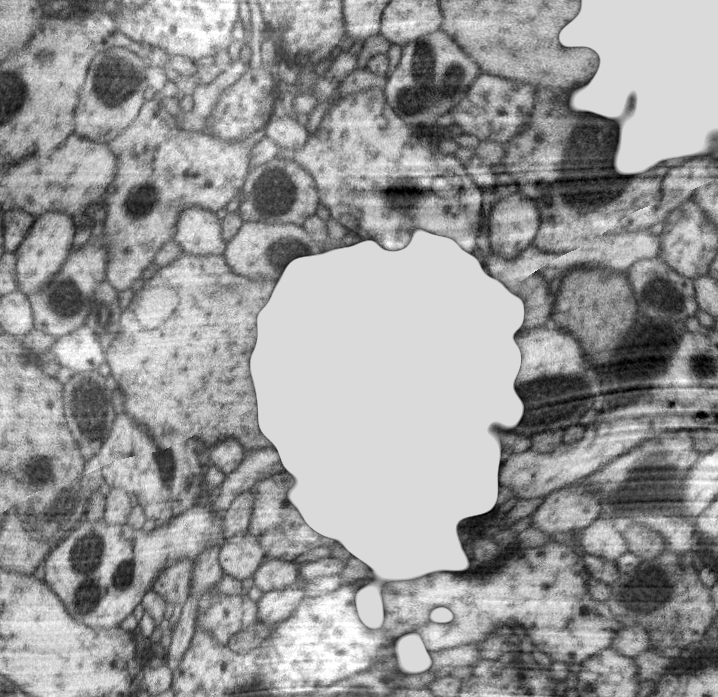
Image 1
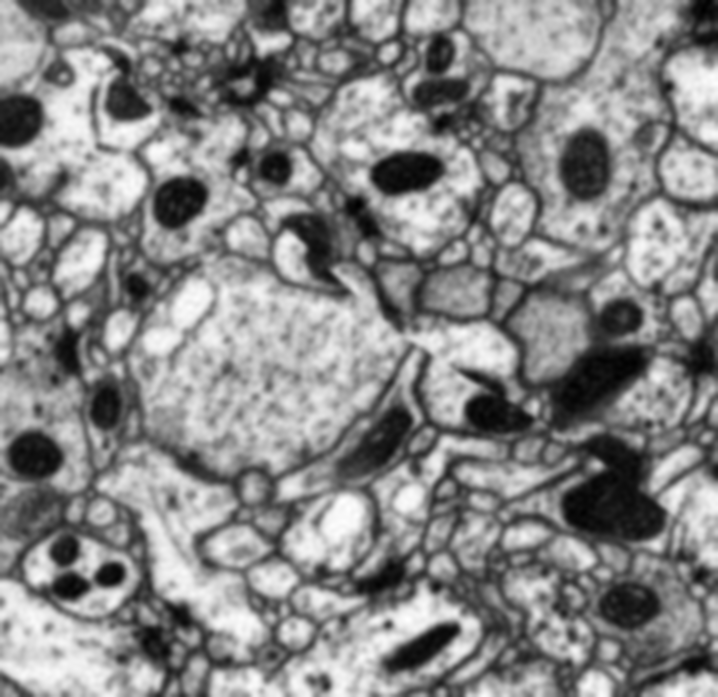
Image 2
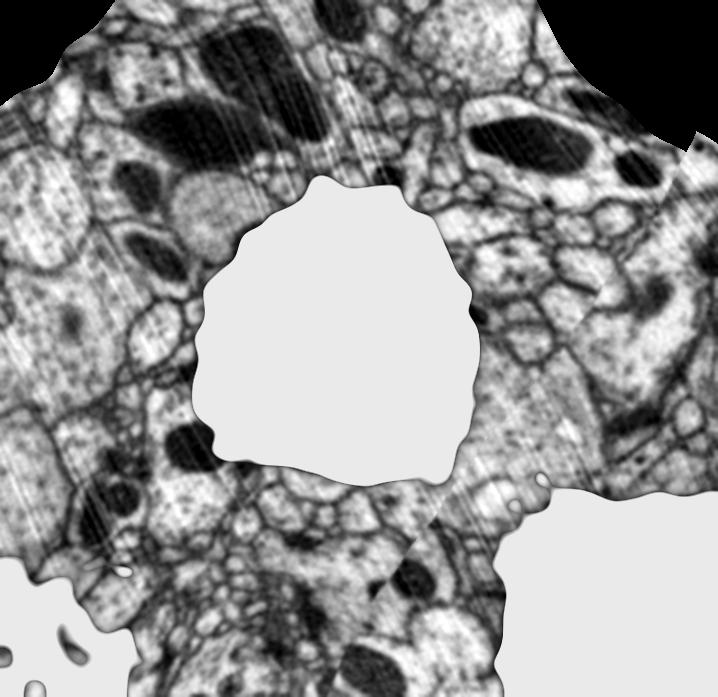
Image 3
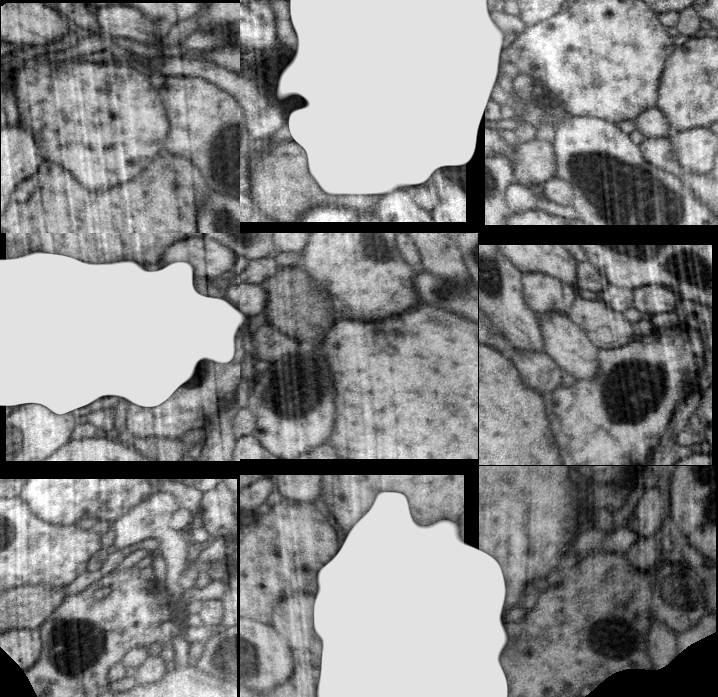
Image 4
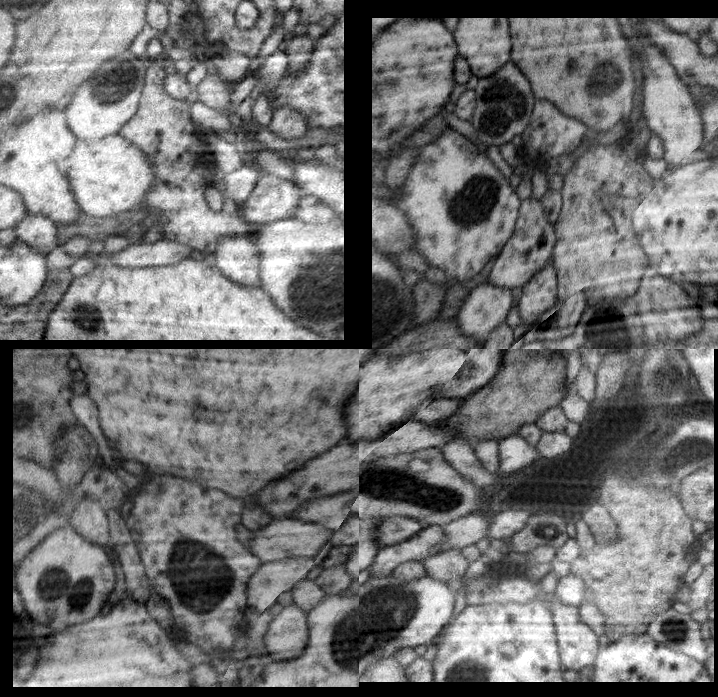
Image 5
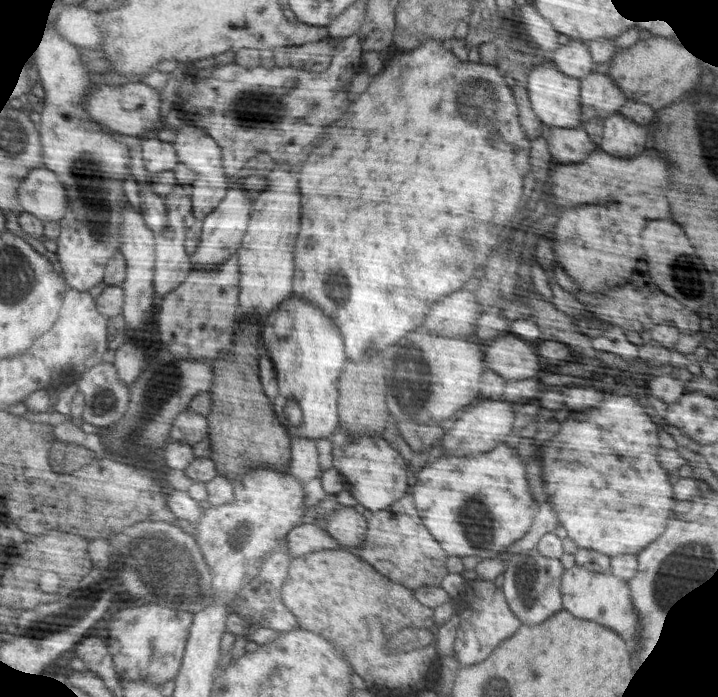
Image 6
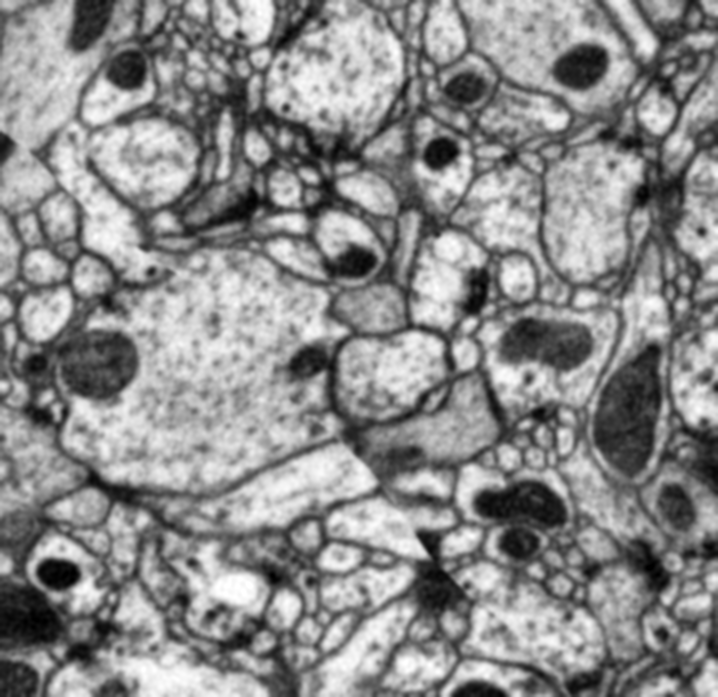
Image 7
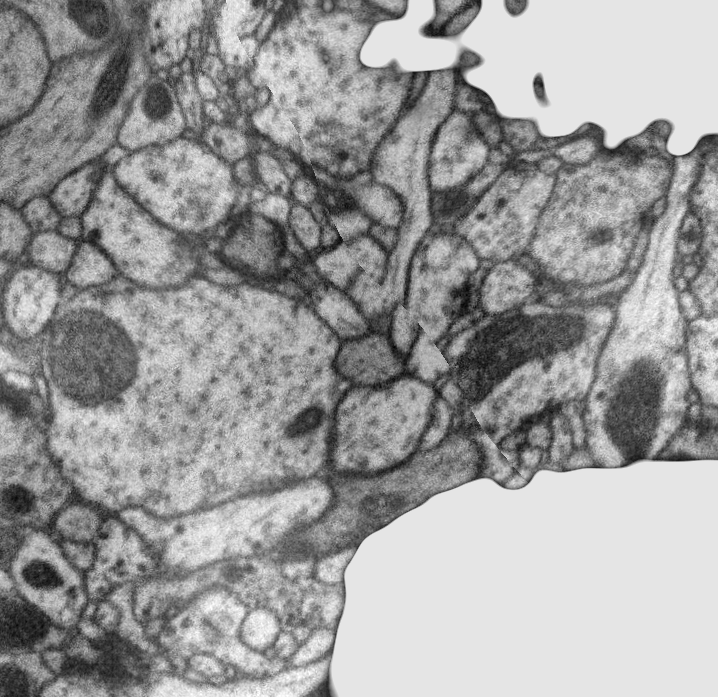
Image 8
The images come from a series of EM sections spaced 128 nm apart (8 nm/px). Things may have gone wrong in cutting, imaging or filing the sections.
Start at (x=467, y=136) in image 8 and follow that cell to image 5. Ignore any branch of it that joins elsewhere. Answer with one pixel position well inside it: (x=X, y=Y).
(x=466, y=213)

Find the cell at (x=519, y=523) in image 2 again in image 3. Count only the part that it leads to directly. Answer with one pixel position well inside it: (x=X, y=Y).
(x=370, y=142)

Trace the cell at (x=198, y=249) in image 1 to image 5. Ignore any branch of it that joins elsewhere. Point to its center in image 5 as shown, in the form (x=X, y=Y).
(x=236, y=258)

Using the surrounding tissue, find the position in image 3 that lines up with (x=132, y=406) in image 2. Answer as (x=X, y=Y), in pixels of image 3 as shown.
(x=585, y=472)

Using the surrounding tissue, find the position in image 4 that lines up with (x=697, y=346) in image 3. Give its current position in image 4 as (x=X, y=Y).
(x=659, y=449)

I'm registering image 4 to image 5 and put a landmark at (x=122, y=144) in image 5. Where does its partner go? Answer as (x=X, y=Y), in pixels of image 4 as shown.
(x=276, y=612)

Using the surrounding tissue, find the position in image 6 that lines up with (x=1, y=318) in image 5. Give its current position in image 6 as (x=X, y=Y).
(x=529, y=62)

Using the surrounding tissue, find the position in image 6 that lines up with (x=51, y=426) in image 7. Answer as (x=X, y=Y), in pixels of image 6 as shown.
(x=454, y=26)

